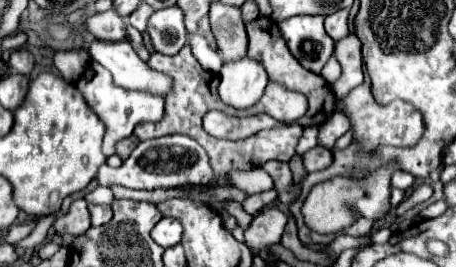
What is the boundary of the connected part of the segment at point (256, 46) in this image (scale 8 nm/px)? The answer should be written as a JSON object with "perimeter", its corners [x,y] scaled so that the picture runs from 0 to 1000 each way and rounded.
{"perimeter":[[[566,64],[566,71],[548,79],[548,86],[539,86],[539,124],[544,124],[544,154],[548,154],[548,161],[544,161],[544,206],[557,213],[557,221],[570,221],[570,236],[579,243],[588,288],[592,288],[596,303],[618,311],[618,318],[627,318],[632,333],[658,341],[658,348],[667,348],[667,356],[675,363],[680,401],[675,401],[671,431],[658,438],[649,461],[662,468],[662,476],[689,468],[693,446],[697,446],[697,468],[711,461],[711,453],[732,423],[732,393],[737,393],[737,363],[732,363],[732,348],[724,341],[724,318],[719,318],[702,281],[693,281],[693,273],[684,273],[684,266],[671,266],[671,258],[645,221],[645,206],[640,206],[640,199],[632,191],[632,176],[627,176],[623,139],[614,131],[610,101],[605,101],[588,64]]]}

